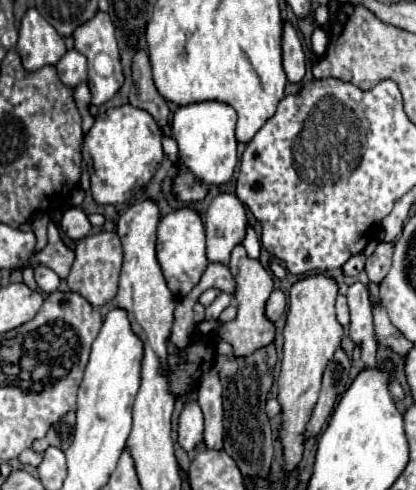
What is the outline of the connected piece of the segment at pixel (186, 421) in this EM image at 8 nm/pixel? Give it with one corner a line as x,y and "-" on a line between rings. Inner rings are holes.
185,401
183,411
179,415
179,445
185,451
193,451
197,443
203,439
203,411
197,401

